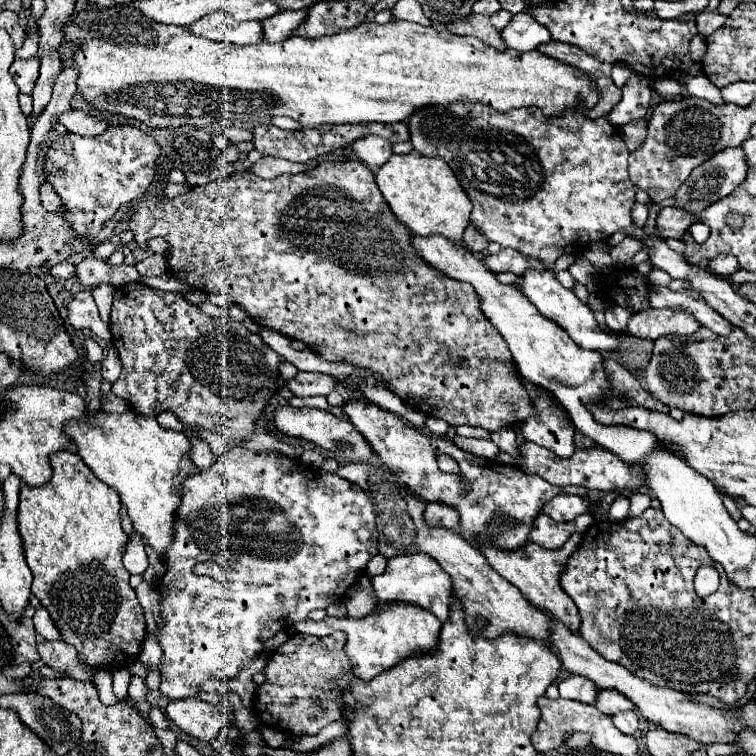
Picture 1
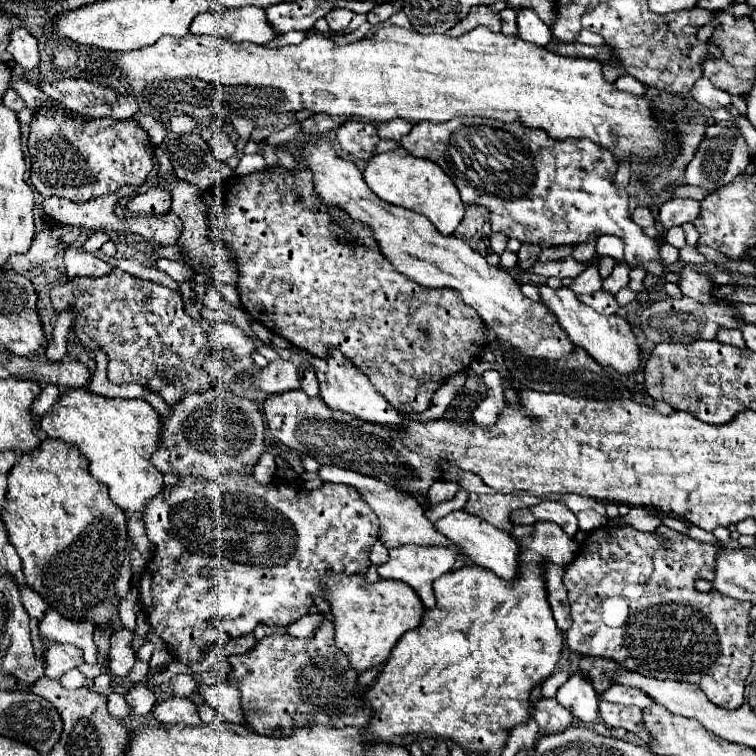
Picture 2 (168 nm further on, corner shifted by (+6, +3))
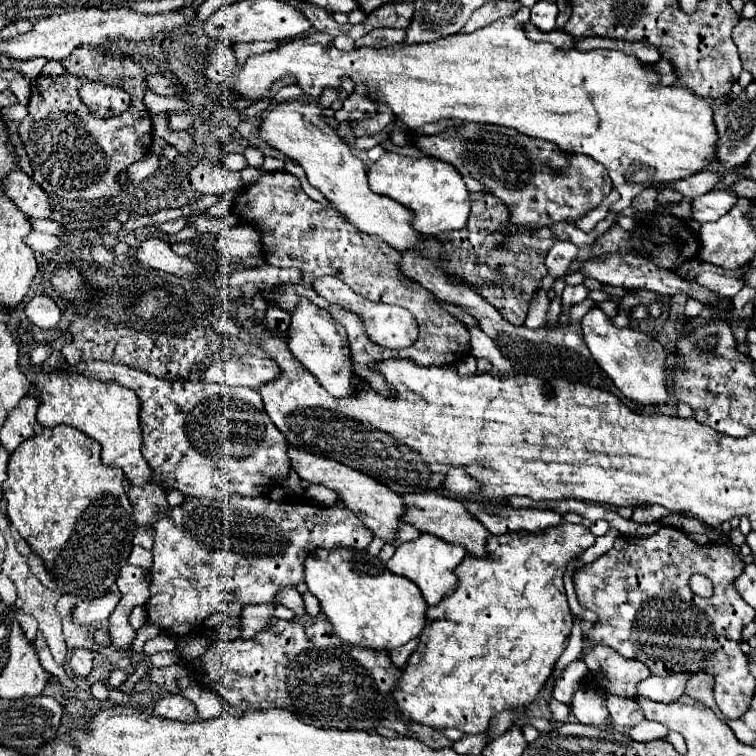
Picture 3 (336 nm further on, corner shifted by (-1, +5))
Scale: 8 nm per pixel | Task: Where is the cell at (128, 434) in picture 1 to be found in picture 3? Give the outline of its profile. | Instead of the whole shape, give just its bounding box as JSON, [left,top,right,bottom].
[35,373,151,487]

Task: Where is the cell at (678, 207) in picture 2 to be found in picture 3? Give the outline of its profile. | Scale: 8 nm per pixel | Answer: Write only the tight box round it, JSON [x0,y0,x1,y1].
[691,191,737,223]

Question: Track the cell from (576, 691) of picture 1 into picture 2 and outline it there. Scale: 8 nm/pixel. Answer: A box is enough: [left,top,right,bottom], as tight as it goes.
[556,673,598,723]

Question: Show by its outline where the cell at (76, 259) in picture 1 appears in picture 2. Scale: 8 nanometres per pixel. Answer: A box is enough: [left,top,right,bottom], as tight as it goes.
[84,231,110,253]

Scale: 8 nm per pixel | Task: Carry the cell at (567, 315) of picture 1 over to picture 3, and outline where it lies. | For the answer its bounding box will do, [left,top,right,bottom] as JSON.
[581,307,669,405]

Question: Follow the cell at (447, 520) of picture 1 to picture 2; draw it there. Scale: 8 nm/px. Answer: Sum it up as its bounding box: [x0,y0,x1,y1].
[428,481,460,503]

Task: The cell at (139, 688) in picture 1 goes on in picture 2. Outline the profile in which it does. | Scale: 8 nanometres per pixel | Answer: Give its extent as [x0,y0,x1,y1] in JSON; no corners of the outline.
[108,629,136,677]

